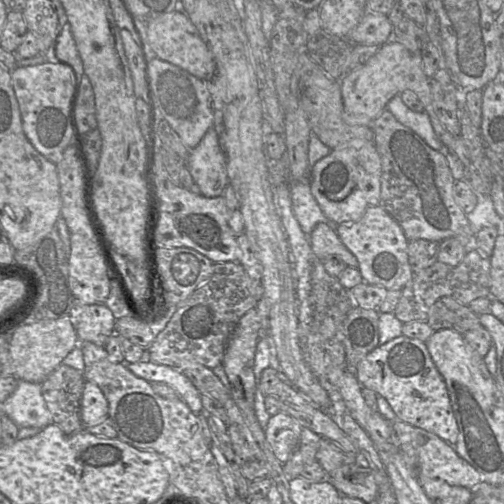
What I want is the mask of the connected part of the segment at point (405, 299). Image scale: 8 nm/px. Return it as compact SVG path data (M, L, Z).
M477 249L469 251L461 263L455 267L436 261L431 266L415 274L412 281L404 287L394 315L403 323L427 321L431 307L442 297L451 297L470 307L471 302L482 297L491 297L490 256Z

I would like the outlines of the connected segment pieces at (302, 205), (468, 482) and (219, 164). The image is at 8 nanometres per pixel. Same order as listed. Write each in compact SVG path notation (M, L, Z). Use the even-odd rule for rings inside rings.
M309 180L291 183L290 195L294 215L306 235L309 235L319 223L325 223L333 230L336 229L337 224L325 216L312 195Z
M431 432L427 433L425 439L425 444L419 447L418 478L431 500L437 503L443 499L441 491L447 488L447 485L473 489L483 481L481 474L457 453L453 445Z
M213 128L206 132L196 147L190 149L186 166L205 197L222 196L230 184L226 156Z

